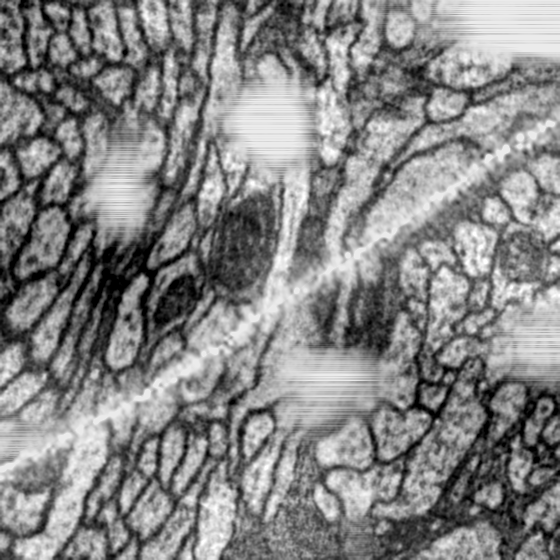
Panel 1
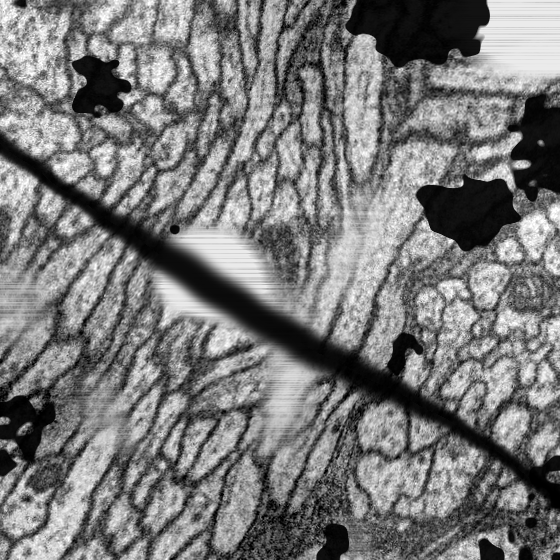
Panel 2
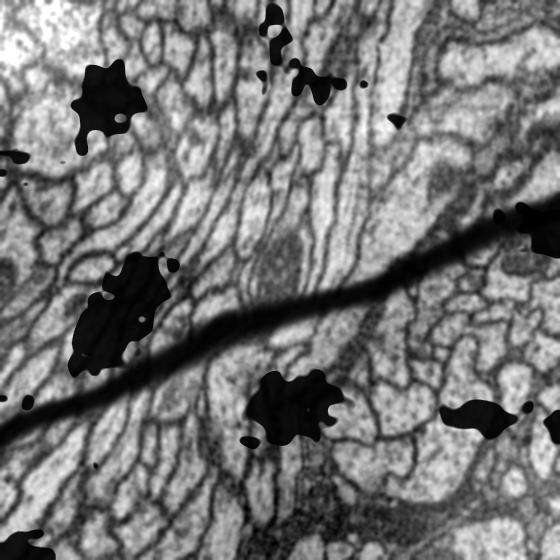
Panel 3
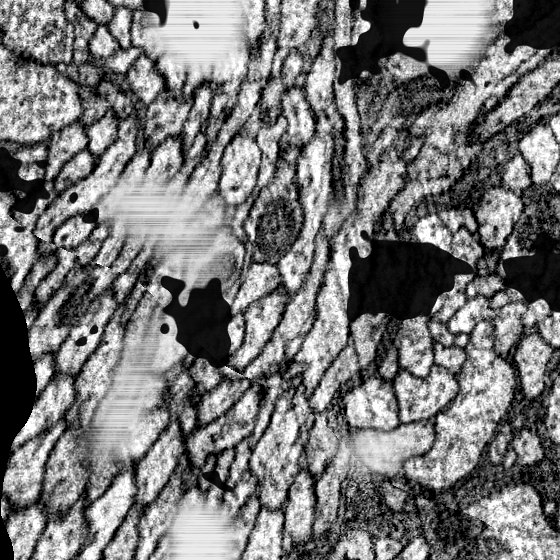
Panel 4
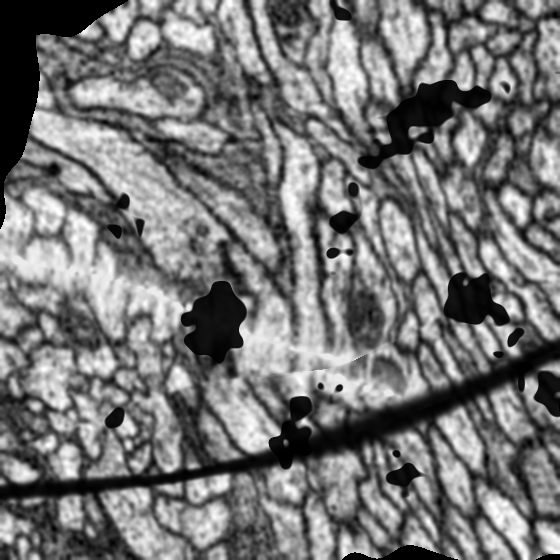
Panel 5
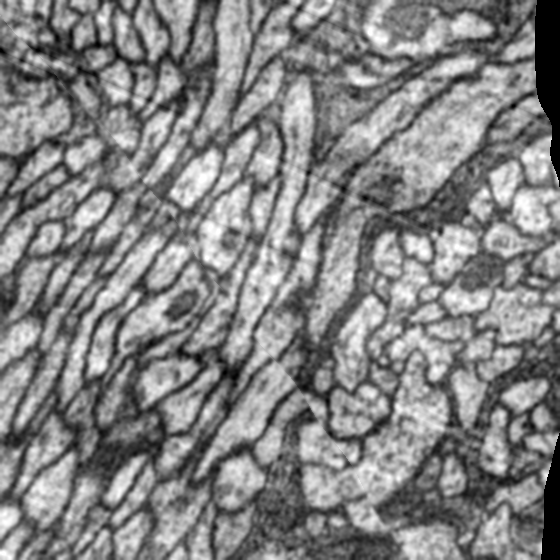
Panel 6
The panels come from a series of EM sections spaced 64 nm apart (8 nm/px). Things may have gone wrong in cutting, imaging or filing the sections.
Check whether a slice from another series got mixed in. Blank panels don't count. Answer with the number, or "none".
none

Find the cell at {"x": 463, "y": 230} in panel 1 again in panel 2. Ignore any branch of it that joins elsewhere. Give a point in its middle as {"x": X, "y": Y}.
{"x": 488, "y": 281}

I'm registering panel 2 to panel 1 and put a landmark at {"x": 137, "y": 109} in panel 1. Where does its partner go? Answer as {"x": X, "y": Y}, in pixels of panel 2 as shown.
{"x": 179, "y": 128}

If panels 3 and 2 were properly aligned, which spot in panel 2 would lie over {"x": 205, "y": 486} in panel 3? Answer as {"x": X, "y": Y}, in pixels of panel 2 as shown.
{"x": 222, "y": 472}

